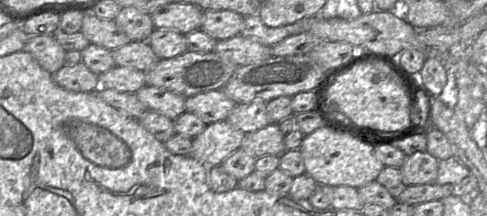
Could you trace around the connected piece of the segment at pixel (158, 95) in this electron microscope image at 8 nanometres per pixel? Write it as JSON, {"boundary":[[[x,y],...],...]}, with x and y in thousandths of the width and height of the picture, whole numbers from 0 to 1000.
{"boundary":[[[298,394],[277,435],[306,514],[324,519],[353,556],[382,519],[382,449],[337,407]]]}

